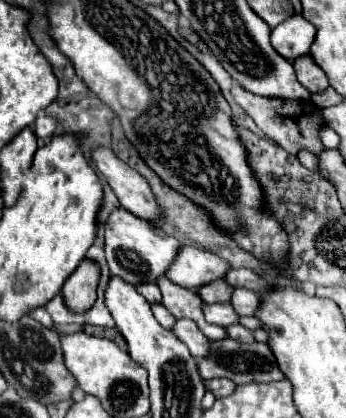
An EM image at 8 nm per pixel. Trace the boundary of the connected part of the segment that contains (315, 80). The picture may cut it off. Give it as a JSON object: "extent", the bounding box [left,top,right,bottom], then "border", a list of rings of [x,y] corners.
{"extent":[294,56,328,92],"border":[[[300,56],[298,60],[294,60],[294,70],[298,76],[298,82],[308,88],[310,92],[322,92],[326,90],[328,84],[328,76],[318,68],[318,64],[314,64],[312,56]]]}

